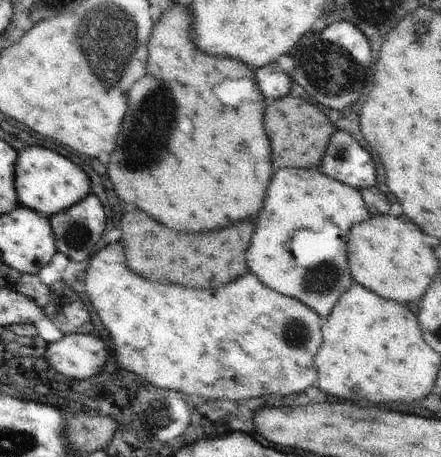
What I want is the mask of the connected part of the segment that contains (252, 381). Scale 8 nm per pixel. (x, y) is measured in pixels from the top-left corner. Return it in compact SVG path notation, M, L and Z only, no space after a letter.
M117 242L116 244L108 244L104 248L96 251L92 255L92 260L86 271L85 290L88 298L90 298L90 305L96 310L95 315L99 316L102 324L112 342L115 341L115 355L114 358L118 362L120 368L124 370L130 370L134 374L138 374L144 380L150 384L157 386L161 389L173 390L192 396L202 396L202 398L210 398L210 400L216 401L234 401L248 400L248 398L256 398L256 396L267 396L271 394L280 395L281 397L288 397L294 394L302 394L307 388L316 384L318 380L318 370L314 366L314 357L322 344L322 318L309 306L306 306L300 300L296 298L290 298L290 296L284 296L268 288L265 284L262 284L256 274L248 271L248 274L244 274L220 288L220 290L212 290L212 288L202 288L202 290L194 290L194 288L186 288L186 286L176 286L176 284L164 284L164 282L152 282L152 280L146 280L142 278L140 274L132 272L132 268L128 266L128 258L126 258L126 252L122 248L122 244Z

